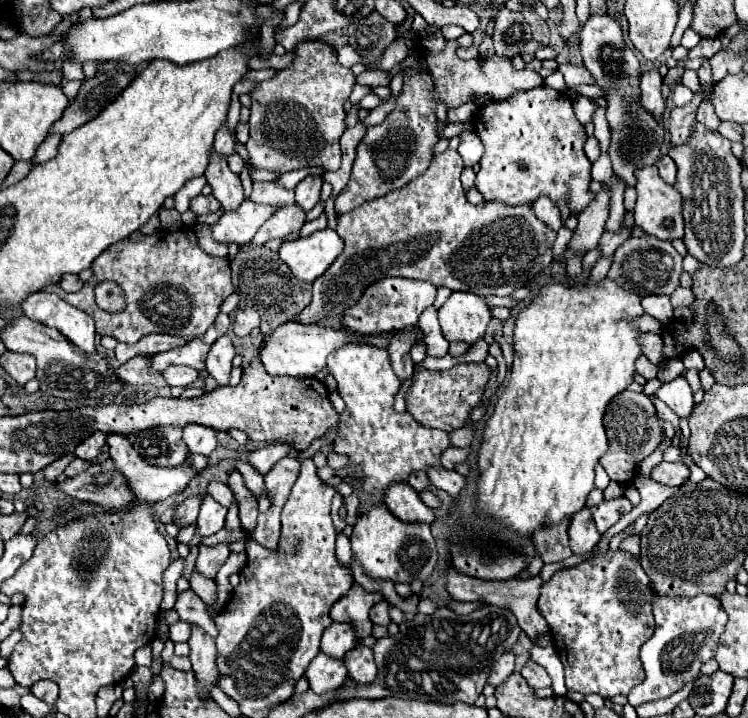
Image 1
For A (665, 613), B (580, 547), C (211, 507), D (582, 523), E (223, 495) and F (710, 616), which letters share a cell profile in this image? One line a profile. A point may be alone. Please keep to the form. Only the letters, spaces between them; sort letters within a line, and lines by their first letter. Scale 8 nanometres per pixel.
A F
B D
C
E

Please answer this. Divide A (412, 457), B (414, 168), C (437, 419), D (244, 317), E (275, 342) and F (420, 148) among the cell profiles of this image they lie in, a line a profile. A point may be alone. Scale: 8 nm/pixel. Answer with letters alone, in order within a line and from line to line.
A
B F
C
D
E

